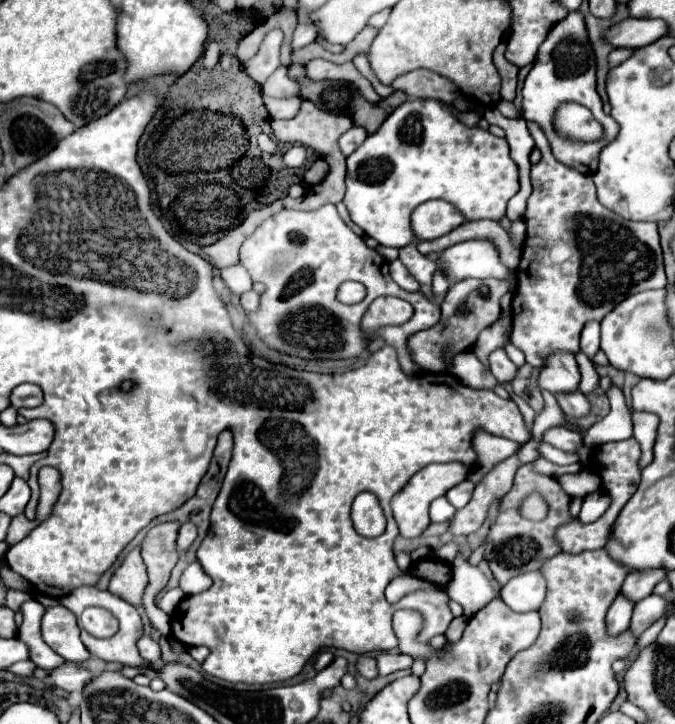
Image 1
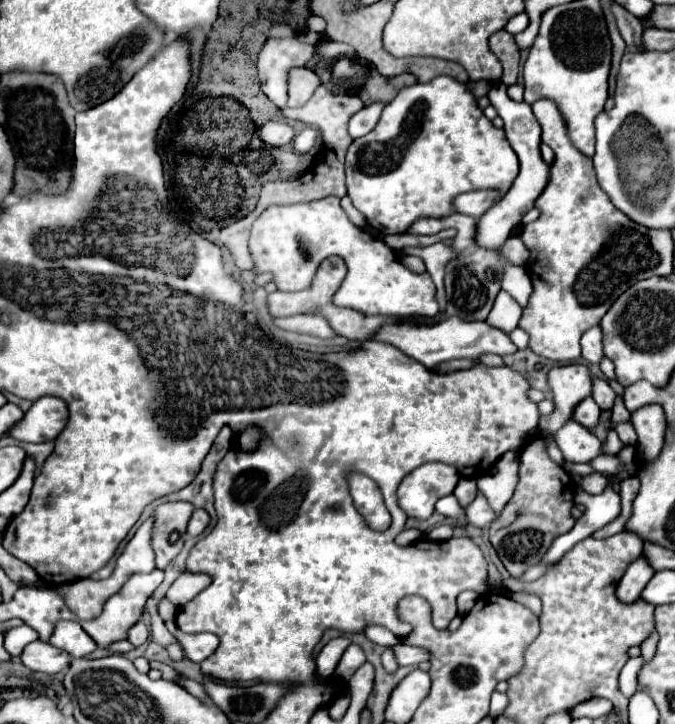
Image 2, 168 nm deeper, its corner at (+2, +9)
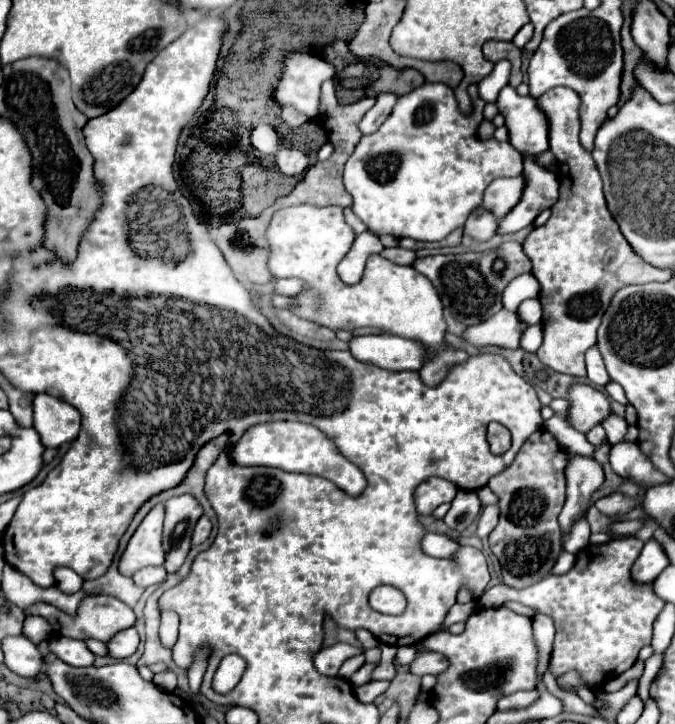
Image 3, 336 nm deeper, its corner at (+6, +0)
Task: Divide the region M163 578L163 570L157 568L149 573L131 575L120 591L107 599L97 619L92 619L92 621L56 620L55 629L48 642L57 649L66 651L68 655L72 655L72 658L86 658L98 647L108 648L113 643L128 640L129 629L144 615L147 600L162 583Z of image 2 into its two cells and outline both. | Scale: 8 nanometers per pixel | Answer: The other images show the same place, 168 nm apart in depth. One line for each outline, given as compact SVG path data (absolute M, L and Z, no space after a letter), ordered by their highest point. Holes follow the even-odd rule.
M157 568L149 573L136 573L135 575L131 575L130 579L121 587L120 591L107 599L103 611L97 619L92 619L92 621L78 620L85 633L95 641L97 648L108 648L113 643L128 640L129 629L135 623L138 623L141 616L144 615L147 600L155 592L158 585L162 583L163 578L163 570Z
M56 620L55 629L48 642L57 649L66 651L72 658L86 658L96 650L95 641L82 629L76 620Z

